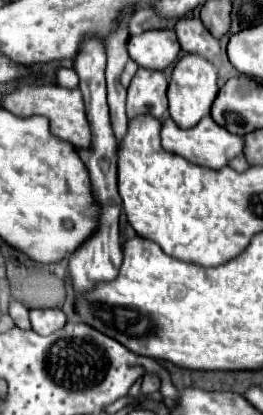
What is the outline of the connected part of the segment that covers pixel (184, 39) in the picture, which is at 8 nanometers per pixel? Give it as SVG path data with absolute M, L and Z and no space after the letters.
M181 17L175 25L179 45L185 53L195 53L205 59L213 59L219 53L219 41L205 29L197 17Z

